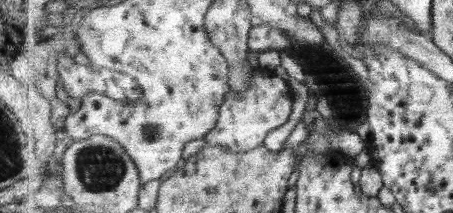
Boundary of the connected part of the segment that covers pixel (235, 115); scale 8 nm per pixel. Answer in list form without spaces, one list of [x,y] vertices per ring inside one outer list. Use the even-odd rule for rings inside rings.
[[[257,68],[250,79],[249,91],[230,91],[220,107],[218,124],[205,137],[206,143],[214,143],[231,151],[251,151],[264,145],[268,133],[288,125],[293,113],[293,97],[288,81]]]

